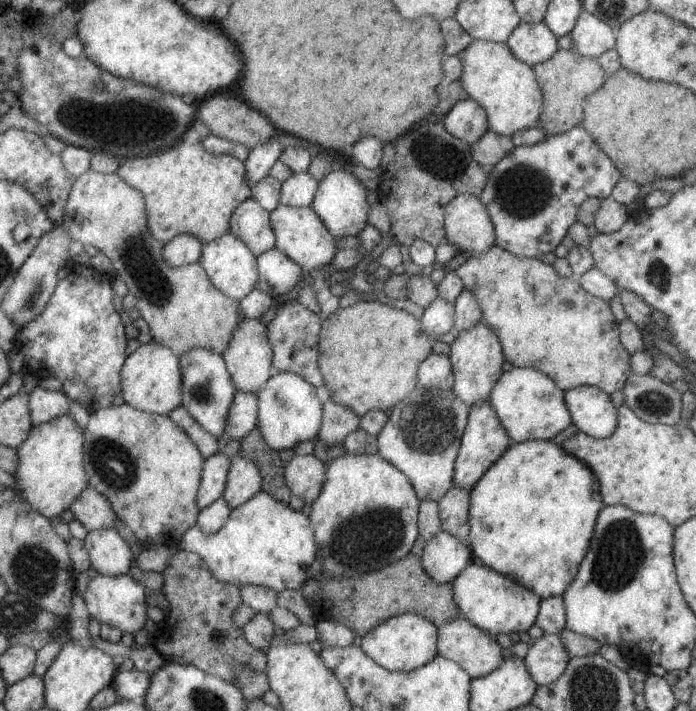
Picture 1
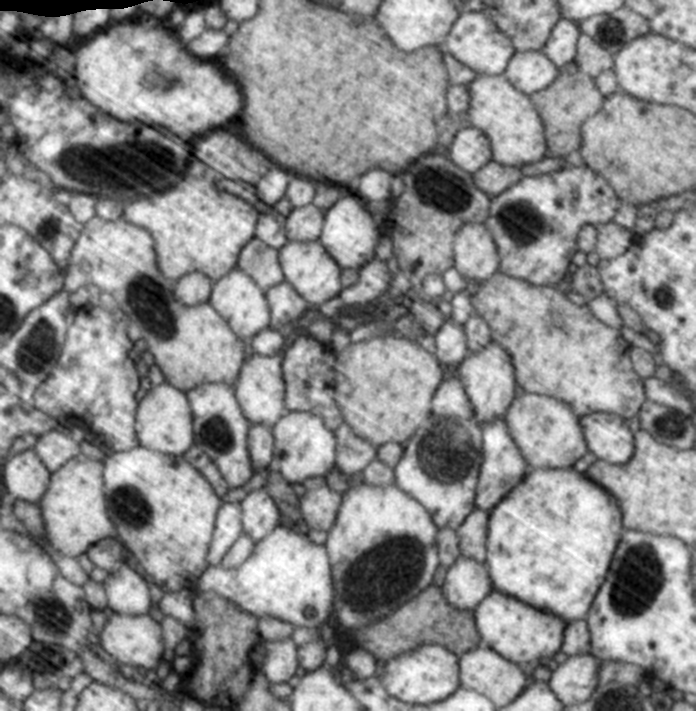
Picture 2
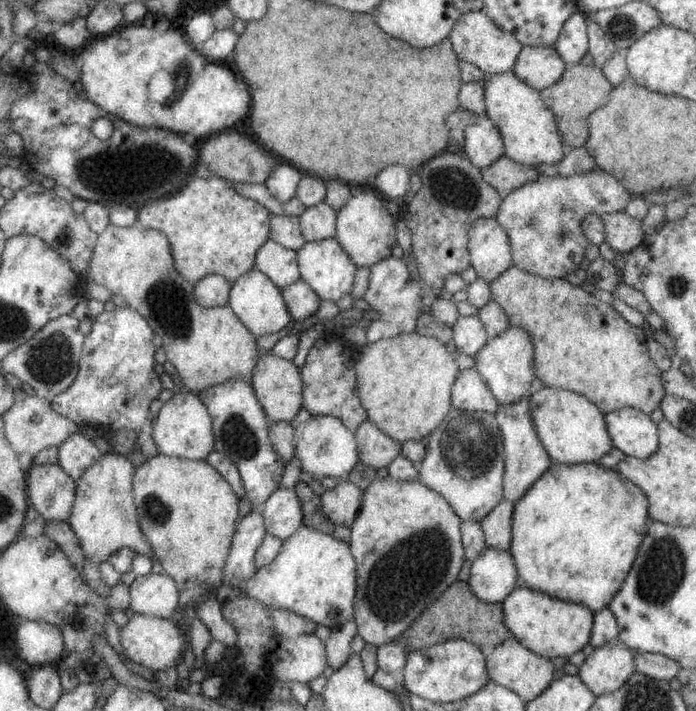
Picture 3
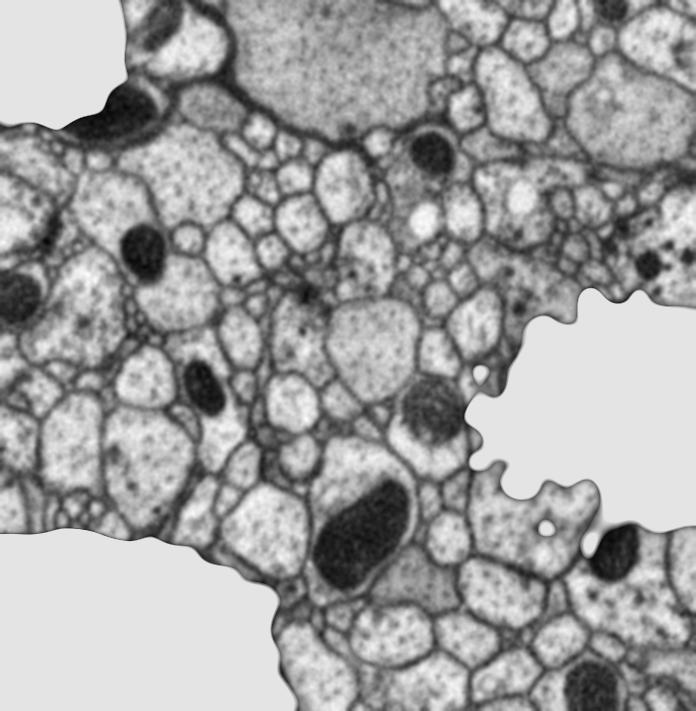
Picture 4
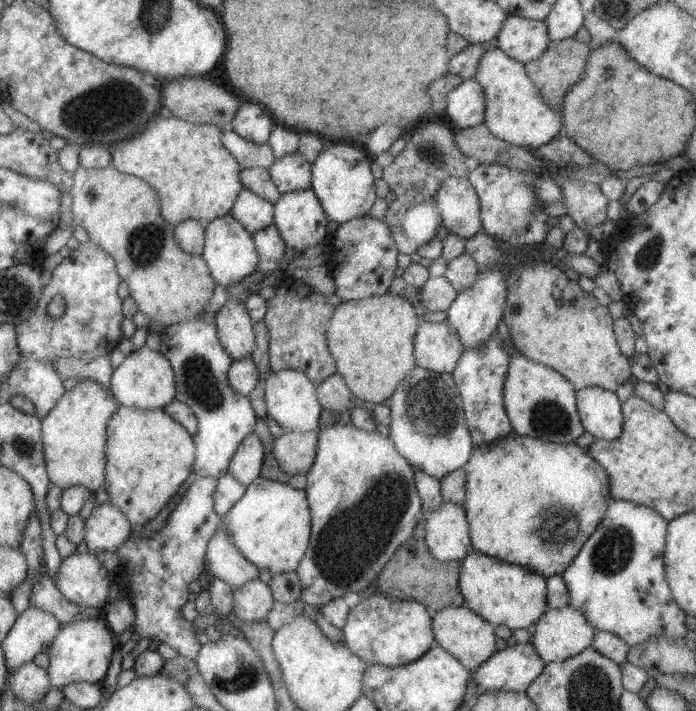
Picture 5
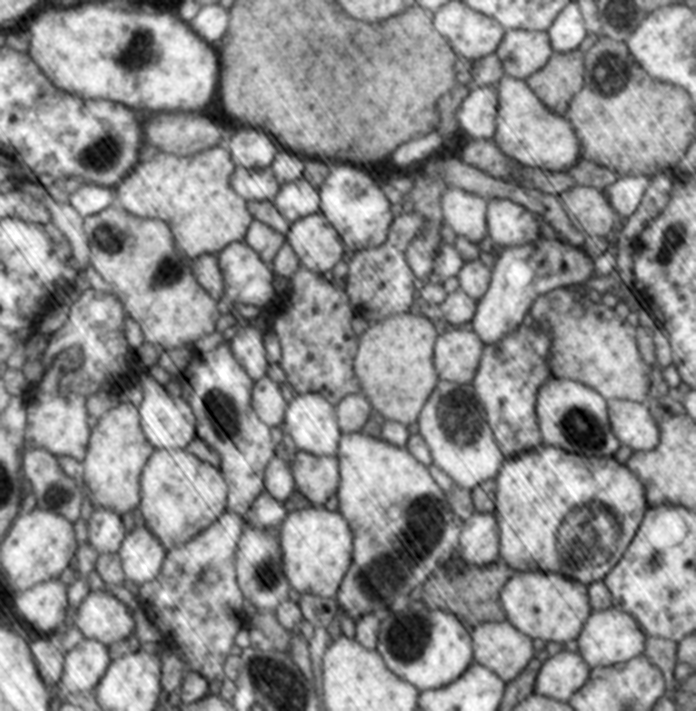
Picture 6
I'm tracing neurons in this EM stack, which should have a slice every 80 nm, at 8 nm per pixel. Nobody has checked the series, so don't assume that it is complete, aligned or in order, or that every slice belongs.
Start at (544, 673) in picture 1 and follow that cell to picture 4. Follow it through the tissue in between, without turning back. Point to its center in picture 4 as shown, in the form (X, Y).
(560, 639)

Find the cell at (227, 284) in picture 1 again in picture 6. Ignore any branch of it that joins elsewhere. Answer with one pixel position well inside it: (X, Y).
(248, 281)

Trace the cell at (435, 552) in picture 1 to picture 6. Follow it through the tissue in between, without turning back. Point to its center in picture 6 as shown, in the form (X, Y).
(479, 546)

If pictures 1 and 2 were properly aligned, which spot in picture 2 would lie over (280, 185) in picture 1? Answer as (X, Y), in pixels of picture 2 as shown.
(286, 224)

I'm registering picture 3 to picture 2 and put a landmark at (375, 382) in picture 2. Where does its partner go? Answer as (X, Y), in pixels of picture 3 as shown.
(395, 383)

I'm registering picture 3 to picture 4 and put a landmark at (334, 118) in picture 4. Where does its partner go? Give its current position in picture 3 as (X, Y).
(351, 156)

